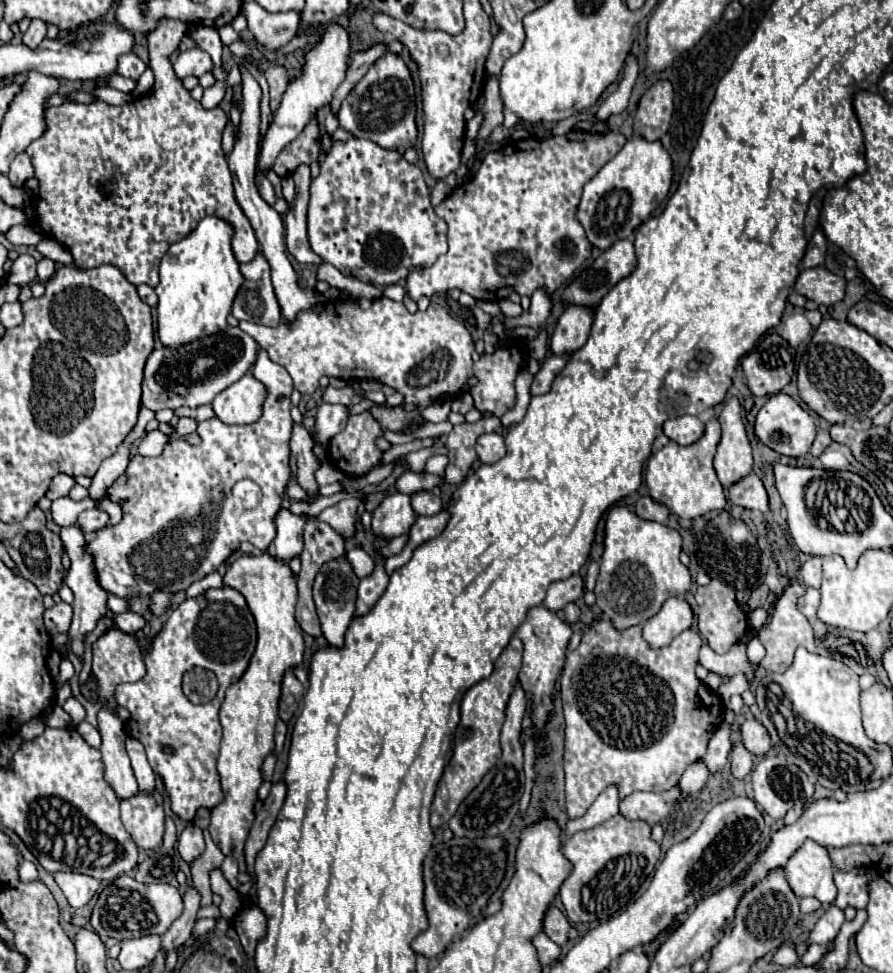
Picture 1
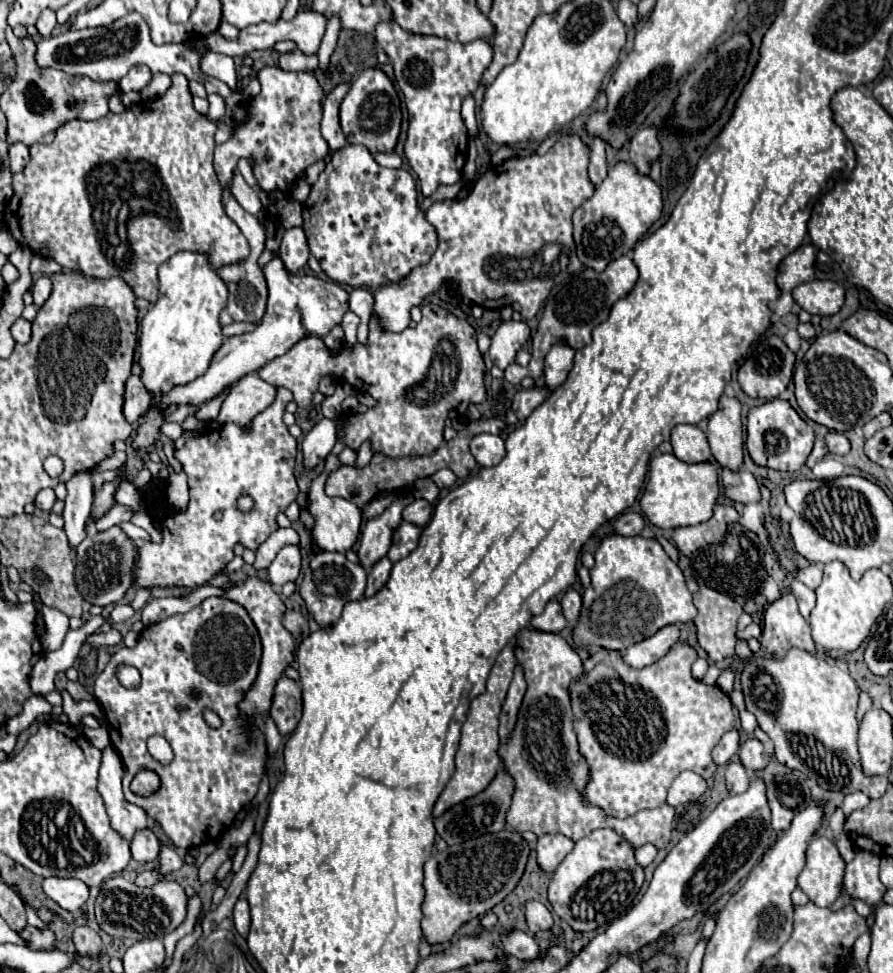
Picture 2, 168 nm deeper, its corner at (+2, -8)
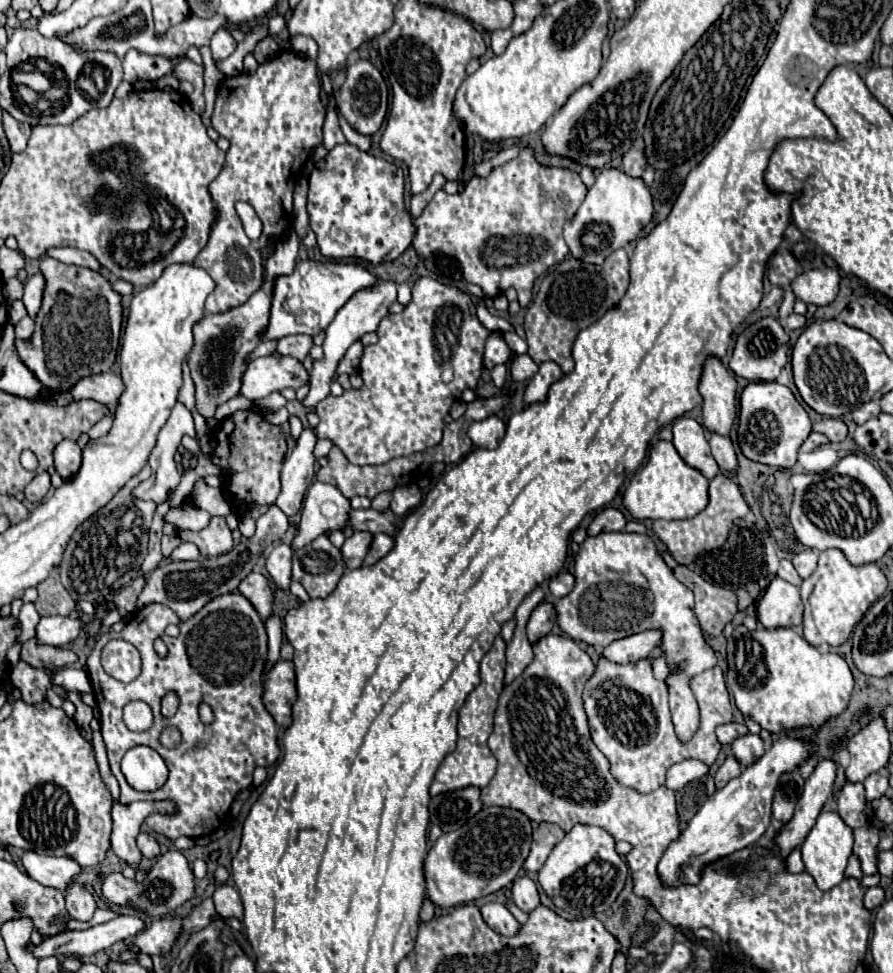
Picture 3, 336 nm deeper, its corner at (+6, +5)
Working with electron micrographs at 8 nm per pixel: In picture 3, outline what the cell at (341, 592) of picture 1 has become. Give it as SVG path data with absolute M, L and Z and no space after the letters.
M318 536L312 544L294 552L292 578L300 580L310 598L330 596L344 572L346 562L342 552L328 536Z

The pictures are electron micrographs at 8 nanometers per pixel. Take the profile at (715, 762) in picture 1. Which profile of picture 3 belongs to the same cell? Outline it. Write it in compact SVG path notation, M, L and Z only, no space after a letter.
M730 722L730 724L722 724L716 728L716 738L720 744L730 744L734 742L738 736L744 736L748 732L748 728L744 724L736 724L736 722Z

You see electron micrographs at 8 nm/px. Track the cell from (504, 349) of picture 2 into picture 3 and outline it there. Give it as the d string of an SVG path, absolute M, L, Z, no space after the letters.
M492 330L486 340L484 366L492 370L496 364L506 364L508 360L510 360L510 348L504 340L504 334L500 330Z

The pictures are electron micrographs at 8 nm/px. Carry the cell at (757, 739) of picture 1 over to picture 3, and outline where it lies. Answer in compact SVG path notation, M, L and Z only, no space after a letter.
M744 734L732 742L732 754L740 760L740 764L748 766L764 754L764 742L758 734Z

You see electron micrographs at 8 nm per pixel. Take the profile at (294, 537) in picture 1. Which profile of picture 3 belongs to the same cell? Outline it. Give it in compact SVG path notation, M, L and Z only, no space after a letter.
M278 544L266 558L266 568L280 588L290 586L290 566L292 566L290 560L292 560L292 548L288 544Z

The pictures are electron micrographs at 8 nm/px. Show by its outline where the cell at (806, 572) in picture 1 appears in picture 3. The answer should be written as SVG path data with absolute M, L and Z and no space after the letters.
M804 550L804 552L800 552L800 554L796 554L796 556L792 558L792 564L794 564L794 568L798 570L798 574L800 574L802 578L808 578L808 576L816 570L818 556L816 556L814 550Z

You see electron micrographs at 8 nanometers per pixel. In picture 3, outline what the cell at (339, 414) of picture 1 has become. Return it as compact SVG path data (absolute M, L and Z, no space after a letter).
M304 428L292 454L284 461L282 468L282 494L276 500L276 506L286 514L294 516L302 508L304 492L314 482L314 446L318 442L318 436L314 428Z

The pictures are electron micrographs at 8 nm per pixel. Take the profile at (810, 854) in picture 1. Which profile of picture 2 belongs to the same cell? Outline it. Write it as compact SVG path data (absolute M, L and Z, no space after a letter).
M828 837L812 839L806 851L806 867L798 877L798 885L818 907L830 907L840 897L846 863L836 843Z

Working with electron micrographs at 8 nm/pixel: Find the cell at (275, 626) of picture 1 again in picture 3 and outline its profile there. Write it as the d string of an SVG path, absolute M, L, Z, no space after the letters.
M250 572L250 574L240 582L238 592L250 600L250 604L256 608L256 612L260 614L260 618L262 618L264 622L272 616L274 594L272 594L272 588L270 588L270 584L268 584L268 580L266 580L264 574Z

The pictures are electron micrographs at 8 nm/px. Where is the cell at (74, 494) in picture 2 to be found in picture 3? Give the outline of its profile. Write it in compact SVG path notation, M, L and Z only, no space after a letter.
M62 440L54 450L54 466L62 480L70 480L82 464L82 450L72 440Z

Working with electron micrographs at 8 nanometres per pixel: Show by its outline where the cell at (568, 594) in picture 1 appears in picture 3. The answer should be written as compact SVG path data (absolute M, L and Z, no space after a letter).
M542 600L530 614L528 618L528 624L526 624L526 634L528 634L528 640L530 642L536 642L540 636L544 634L550 634L552 632L552 626L556 624L556 608L550 600Z

